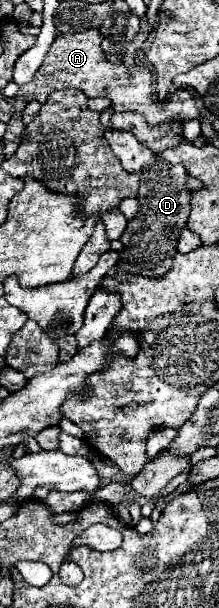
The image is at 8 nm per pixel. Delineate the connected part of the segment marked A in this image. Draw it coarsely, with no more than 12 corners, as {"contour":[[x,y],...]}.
{"contour":[[98,29],[56,35],[20,95],[76,87],[150,125],[202,119],[188,91],[152,95],[150,69],[110,63]]}

